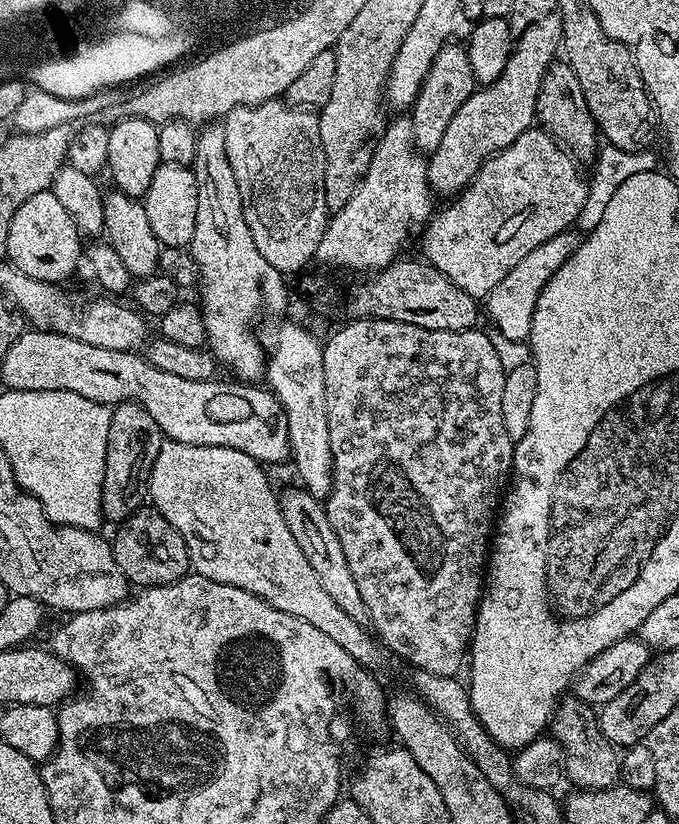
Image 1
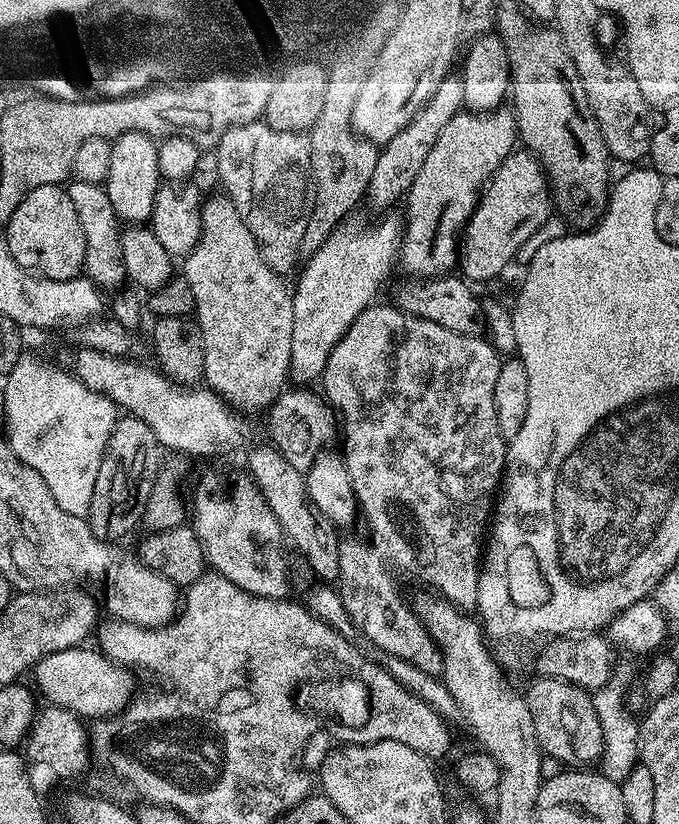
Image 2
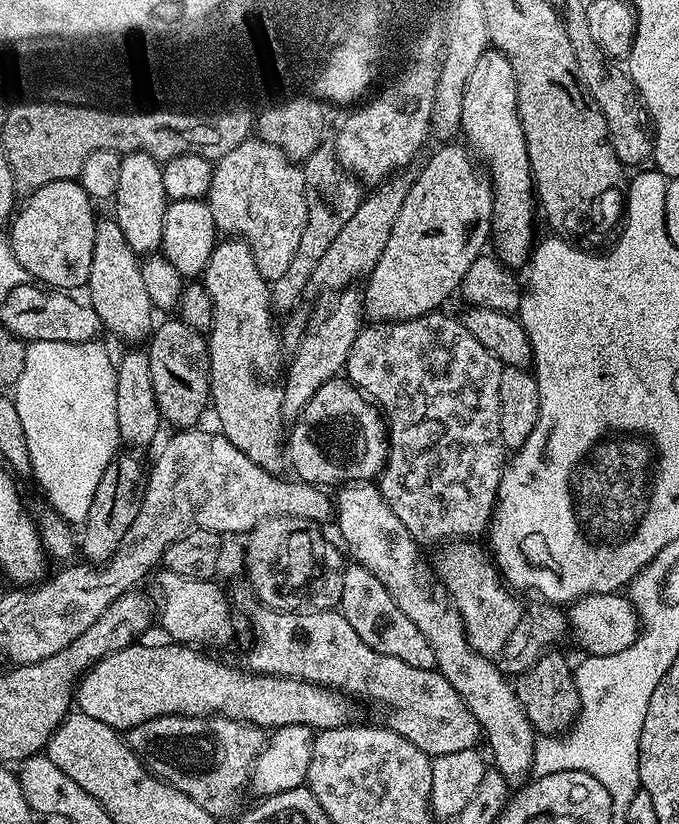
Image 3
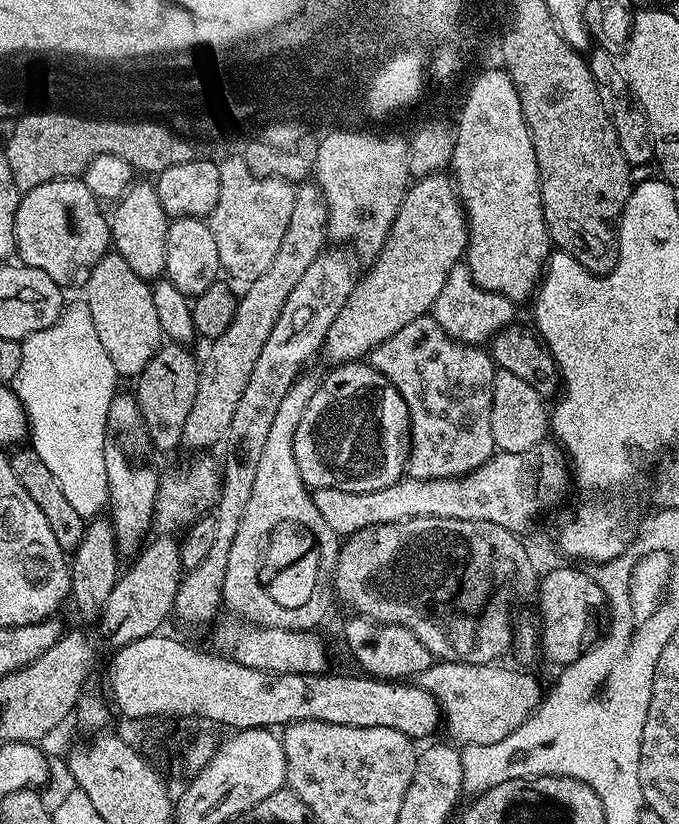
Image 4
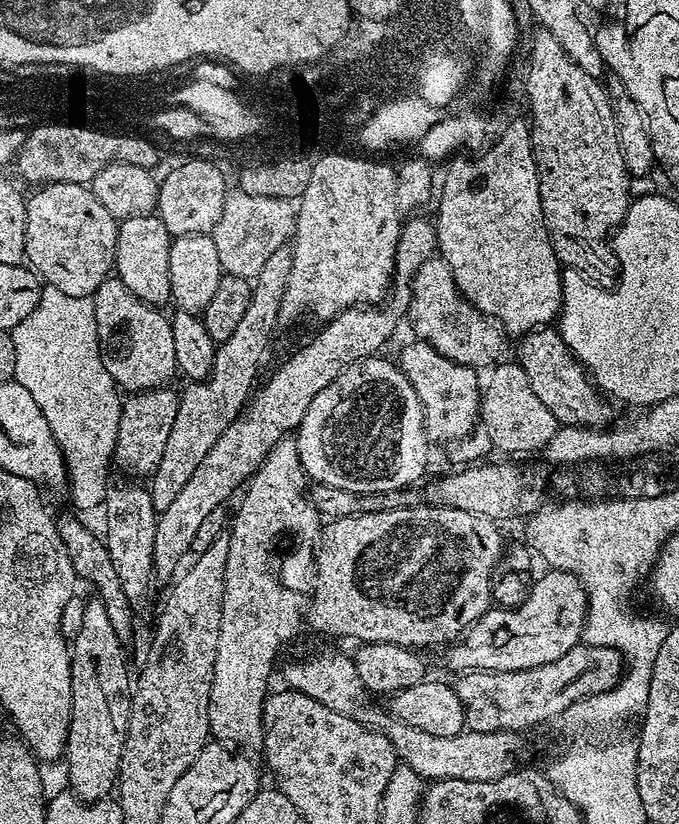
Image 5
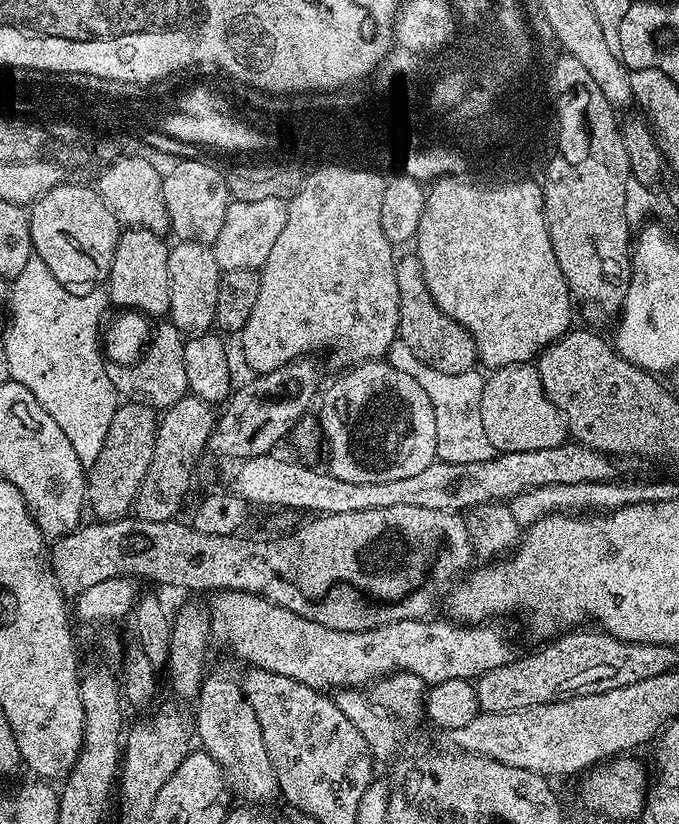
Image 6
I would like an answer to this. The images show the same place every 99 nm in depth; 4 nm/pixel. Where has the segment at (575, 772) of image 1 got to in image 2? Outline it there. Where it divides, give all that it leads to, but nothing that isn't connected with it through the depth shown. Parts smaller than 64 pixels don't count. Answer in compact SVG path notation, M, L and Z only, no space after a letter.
M540 676L536 680L528 692L525 691L524 697L534 719L535 737L541 753L568 768L584 768L594 760L599 761L604 753L604 735L593 695L577 684L555 677Z

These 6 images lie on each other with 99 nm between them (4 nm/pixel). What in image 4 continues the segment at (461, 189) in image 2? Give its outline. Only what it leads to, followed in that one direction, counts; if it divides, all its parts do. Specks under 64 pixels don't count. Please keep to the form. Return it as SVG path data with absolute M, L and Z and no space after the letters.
M437 174L435 176L419 177L409 187L404 194L404 201L398 210L398 214L394 218L394 222L390 226L390 234L386 238L386 242L382 246L382 250L371 261L372 269L368 273L361 275L356 281L354 290L350 294L350 298L346 298L346 306L342 306L342 310L338 314L338 318L334 318L334 326L330 326L330 330L324 339L322 356L329 360L329 365L339 366L341 364L350 364L360 362L365 359L373 350L382 342L386 342L386 338L398 334L398 330L402 330L402 326L410 326L410 322L414 322L418 318L429 315L434 306L434 302L438 298L438 294L442 292L442 286L446 286L446 278L450 274L450 270L455 264L461 263L465 259L468 251L468 218L464 215L464 207L460 205L460 197L457 196L453 181L447 175Z

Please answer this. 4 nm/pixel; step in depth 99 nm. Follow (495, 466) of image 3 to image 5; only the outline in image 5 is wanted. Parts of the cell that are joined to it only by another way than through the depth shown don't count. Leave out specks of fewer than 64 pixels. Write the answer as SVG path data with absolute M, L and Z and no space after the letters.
M416 338L413 341L401 350L398 367L404 371L410 386L414 386L414 394L418 394L422 402L424 428L428 431L429 441L463 440L477 427L480 414L482 380L476 377L479 376L477 369L438 354L438 350L424 340Z

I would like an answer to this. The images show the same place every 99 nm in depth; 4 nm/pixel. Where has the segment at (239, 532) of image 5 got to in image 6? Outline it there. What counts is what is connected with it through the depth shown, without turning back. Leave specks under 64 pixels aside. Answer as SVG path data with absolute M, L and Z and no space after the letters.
M205 675L196 698L195 735L196 732L200 735L203 751L209 752L224 769L229 789L235 795L237 792L245 805L271 805L268 803L280 796L278 778L274 774L274 762L270 762L270 754L266 754L262 726L244 696L241 681L228 676Z

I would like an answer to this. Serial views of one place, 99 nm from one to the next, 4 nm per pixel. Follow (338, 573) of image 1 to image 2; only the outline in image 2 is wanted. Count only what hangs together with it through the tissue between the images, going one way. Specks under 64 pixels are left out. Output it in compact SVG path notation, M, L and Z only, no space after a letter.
M271 443L260 444L248 456L247 475L256 481L256 488L270 506L274 518L282 526L285 537L304 555L304 560L321 576L321 581L339 581L338 558L340 557L341 537L335 536L333 525L312 504L306 490L305 473L294 470L290 462Z

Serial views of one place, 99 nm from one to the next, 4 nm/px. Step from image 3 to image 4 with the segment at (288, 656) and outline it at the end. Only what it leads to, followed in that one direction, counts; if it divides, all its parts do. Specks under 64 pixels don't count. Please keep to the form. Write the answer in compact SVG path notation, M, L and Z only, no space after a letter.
M441 660L420 673L418 683L438 702L443 727L448 727L453 741L478 746L502 742L506 734L514 734L514 730L540 707L542 692L539 682L531 676L532 672L500 667L499 663L461 664Z

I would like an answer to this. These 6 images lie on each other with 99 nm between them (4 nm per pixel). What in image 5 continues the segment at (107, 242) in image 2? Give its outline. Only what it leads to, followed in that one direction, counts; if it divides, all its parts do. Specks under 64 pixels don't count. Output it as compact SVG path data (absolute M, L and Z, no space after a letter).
M119 278L103 280L91 298L101 337L108 338L115 328L124 331L124 345L116 353L103 353L106 374L110 374L117 389L131 394L165 387L171 381L168 379L172 375L175 377L178 372L171 319L167 315L163 316L159 307L142 302L142 298L130 294L130 290L126 290Z

